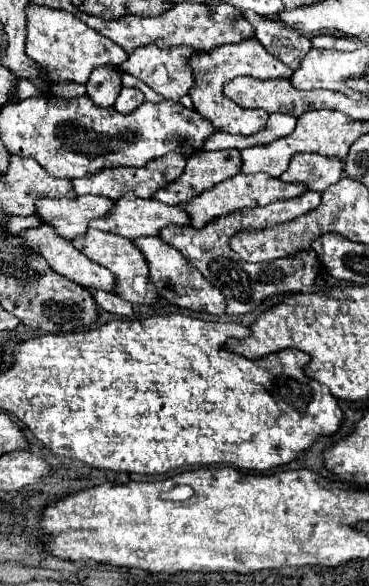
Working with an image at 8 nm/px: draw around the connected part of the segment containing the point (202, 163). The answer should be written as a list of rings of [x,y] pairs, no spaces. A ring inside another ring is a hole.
[[[199,150],[191,158],[187,158],[185,172],[175,182],[169,182],[163,190],[157,190],[153,198],[175,206],[235,176],[239,170],[241,170],[239,150],[219,150],[219,152]]]

